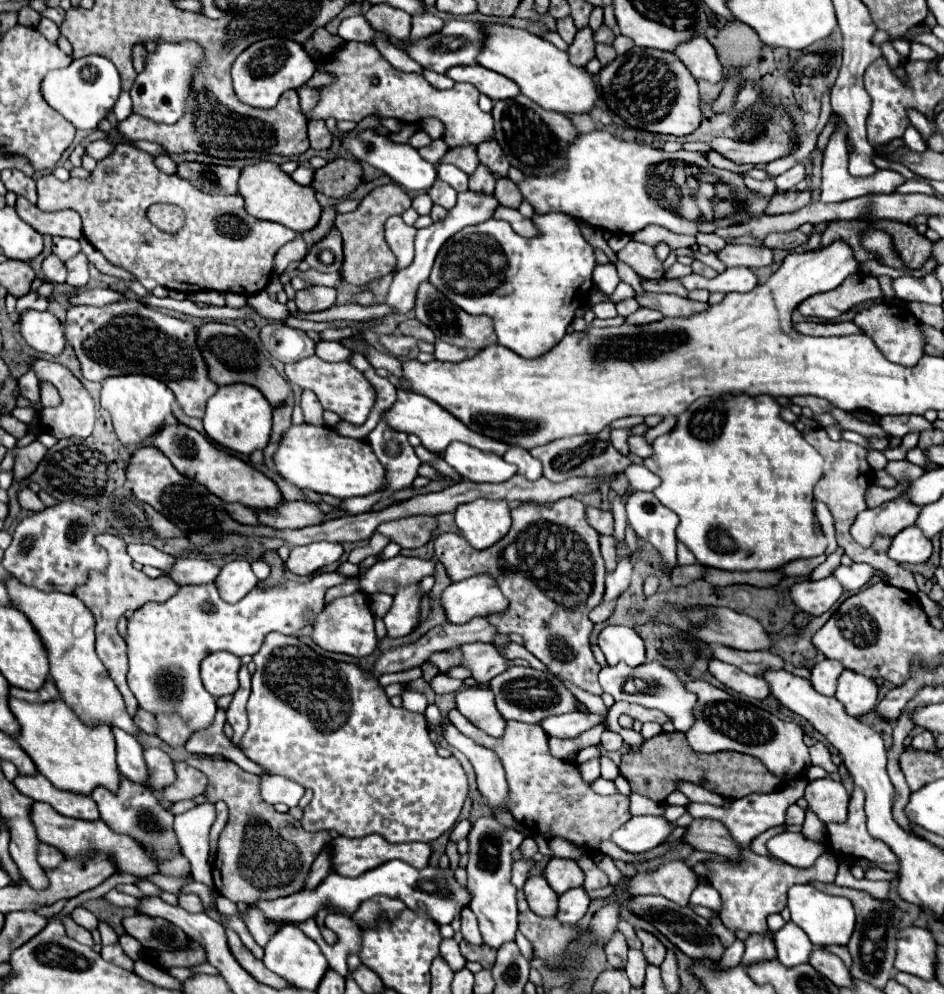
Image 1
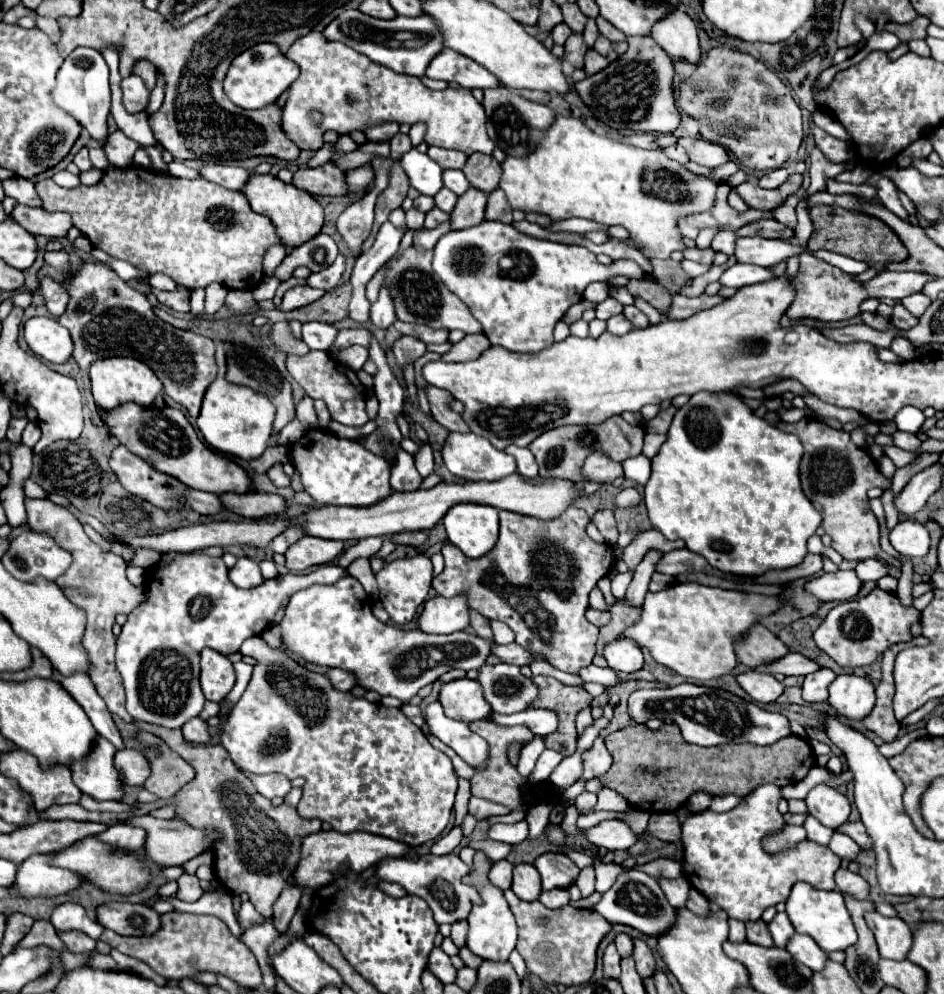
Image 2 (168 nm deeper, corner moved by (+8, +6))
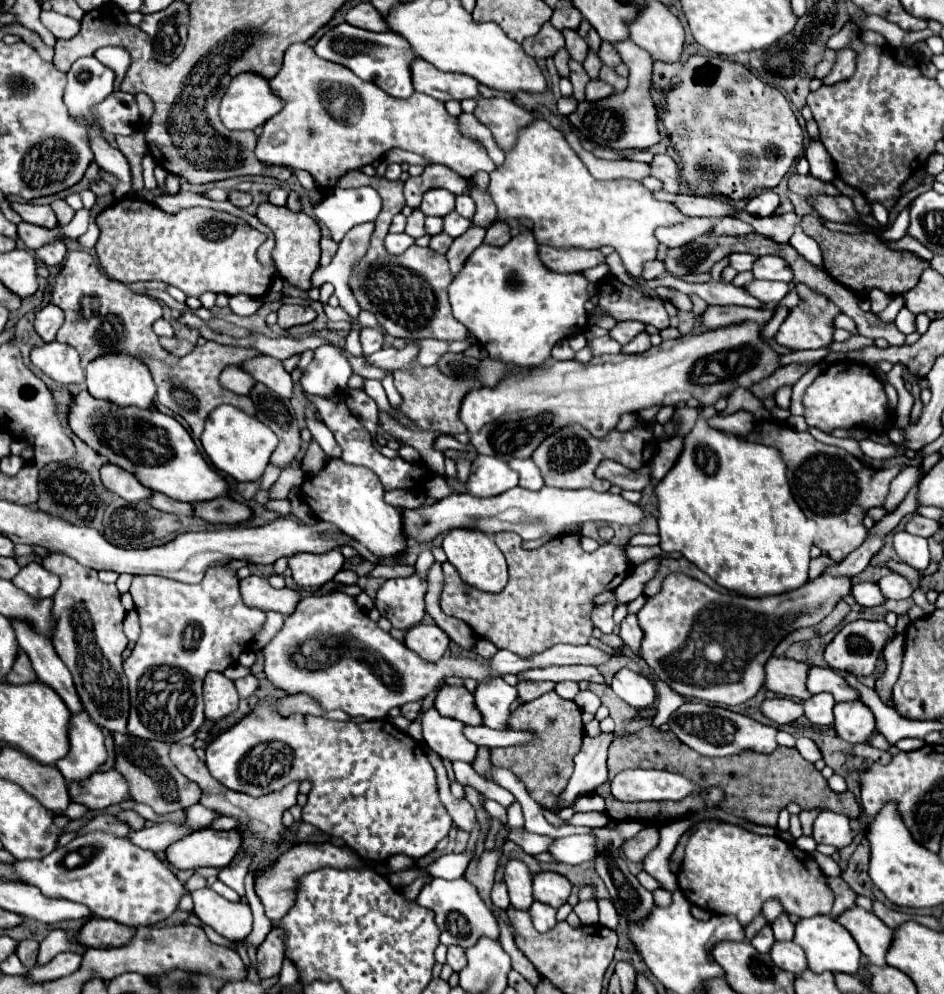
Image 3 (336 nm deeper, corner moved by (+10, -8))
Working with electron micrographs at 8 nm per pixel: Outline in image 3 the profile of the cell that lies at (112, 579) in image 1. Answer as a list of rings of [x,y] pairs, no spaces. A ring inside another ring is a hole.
[[[48,552],[42,558],[42,566],[60,576],[60,588],[52,598],[54,600],[54,618],[56,618],[56,632],[54,632],[52,642],[54,642],[56,654],[62,658],[62,662],[70,670],[76,690],[78,690],[78,696],[80,696],[86,712],[90,714],[90,718],[98,726],[108,728],[110,732],[124,734],[130,702],[128,702],[128,682],[126,682],[126,676],[122,670],[122,650],[126,648],[128,638],[124,636],[124,630],[122,630],[122,620],[126,616],[126,610],[120,602],[120,592],[118,592],[116,584],[100,582],[96,570],[78,564],[70,556],[60,556],[60,552]]]

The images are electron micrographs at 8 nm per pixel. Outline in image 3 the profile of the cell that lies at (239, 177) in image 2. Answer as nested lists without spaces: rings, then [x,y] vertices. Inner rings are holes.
[[[232,190],[232,192],[228,194],[228,200],[230,200],[234,206],[238,206],[238,208],[246,208],[246,206],[252,202],[252,196],[250,196],[250,192],[236,192],[236,190]]]

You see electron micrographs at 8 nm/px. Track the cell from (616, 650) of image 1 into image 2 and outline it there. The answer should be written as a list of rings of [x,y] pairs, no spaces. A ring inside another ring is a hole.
[[[626,638],[612,640],[604,650],[604,658],[608,660],[608,666],[612,670],[624,672],[624,674],[638,672],[644,666],[640,648],[632,640],[626,640]]]

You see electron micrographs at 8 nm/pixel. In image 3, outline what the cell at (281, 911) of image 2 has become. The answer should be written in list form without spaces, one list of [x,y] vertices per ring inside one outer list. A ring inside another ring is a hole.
[[[274,926],[270,930],[270,934],[266,936],[264,944],[258,948],[258,964],[256,970],[260,974],[260,978],[270,978],[276,976],[282,968],[282,960],[284,960],[284,930]]]

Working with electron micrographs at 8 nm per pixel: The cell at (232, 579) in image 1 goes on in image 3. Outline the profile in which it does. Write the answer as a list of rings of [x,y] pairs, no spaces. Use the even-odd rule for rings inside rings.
[[[248,576],[240,580],[240,594],[246,606],[258,608],[262,612],[276,610],[284,616],[292,614],[298,604],[296,590],[290,590],[290,588],[276,590],[262,576]]]

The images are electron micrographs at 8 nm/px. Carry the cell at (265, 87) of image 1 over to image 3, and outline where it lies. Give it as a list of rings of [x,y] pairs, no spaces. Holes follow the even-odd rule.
[[[244,72],[232,78],[220,104],[220,118],[224,126],[230,130],[254,130],[256,126],[264,124],[274,114],[278,114],[282,108],[284,108],[284,100],[276,92],[272,92],[268,78],[258,76],[254,72]]]

